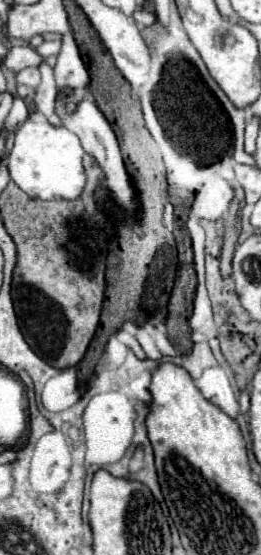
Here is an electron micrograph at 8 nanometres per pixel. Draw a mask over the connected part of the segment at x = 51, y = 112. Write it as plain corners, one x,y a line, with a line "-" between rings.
43,60
41,66
41,84
35,90
35,108
57,128
63,126
61,118
55,112
55,80
53,80
53,68

